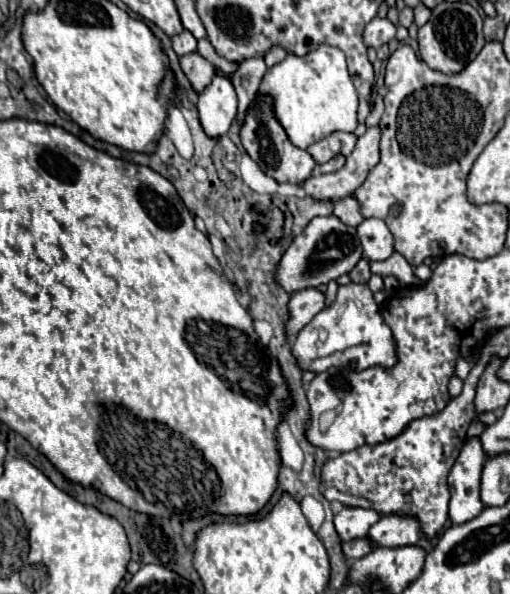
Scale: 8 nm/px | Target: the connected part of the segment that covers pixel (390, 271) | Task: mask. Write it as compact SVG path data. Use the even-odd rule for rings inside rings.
M393 253L391 259L385 259L385 261L369 261L371 265L371 273L379 275L379 277L387 277L387 275L393 275L397 277L397 281L403 285L403 287L409 287L409 285L421 285L423 281L419 281L411 269L411 265L405 261L405 257L401 257L399 253Z

